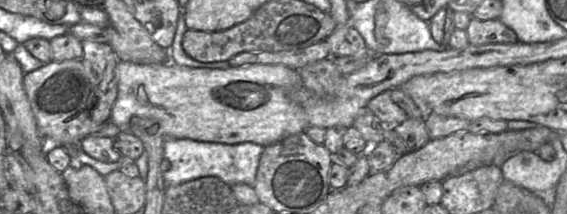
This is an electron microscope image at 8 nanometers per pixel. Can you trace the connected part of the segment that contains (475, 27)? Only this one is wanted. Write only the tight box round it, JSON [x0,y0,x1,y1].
[467,16,518,44]

